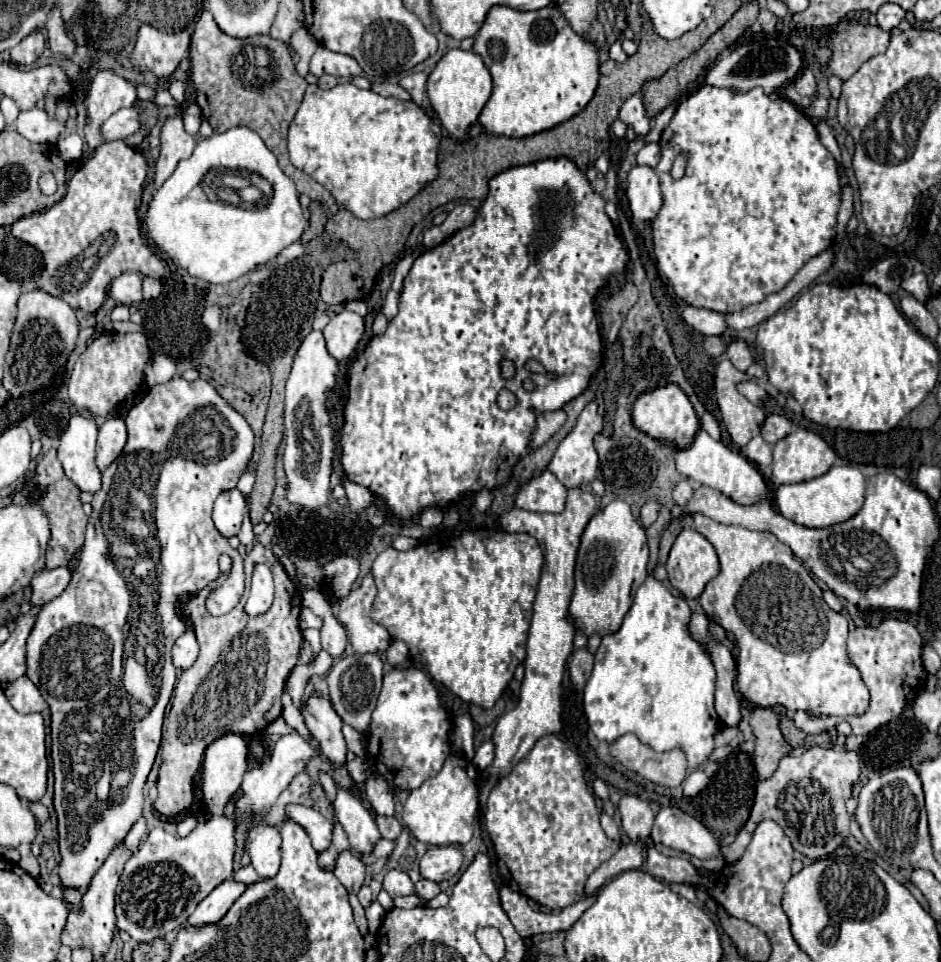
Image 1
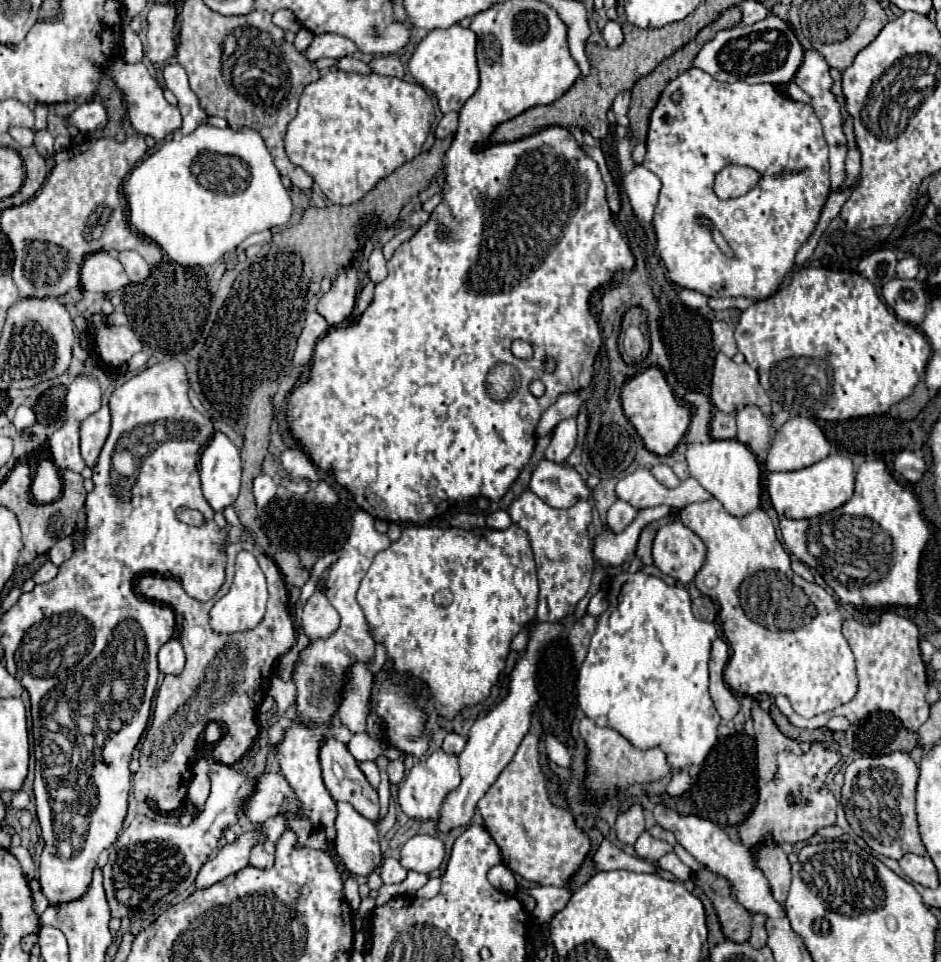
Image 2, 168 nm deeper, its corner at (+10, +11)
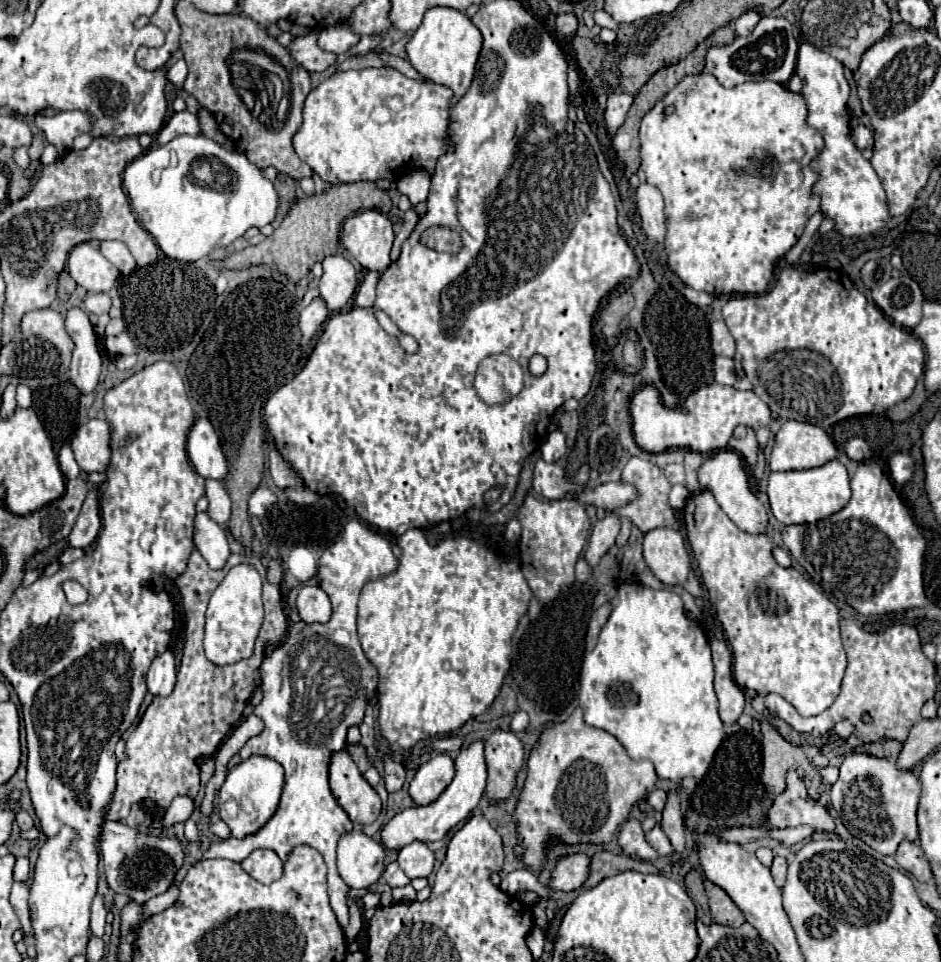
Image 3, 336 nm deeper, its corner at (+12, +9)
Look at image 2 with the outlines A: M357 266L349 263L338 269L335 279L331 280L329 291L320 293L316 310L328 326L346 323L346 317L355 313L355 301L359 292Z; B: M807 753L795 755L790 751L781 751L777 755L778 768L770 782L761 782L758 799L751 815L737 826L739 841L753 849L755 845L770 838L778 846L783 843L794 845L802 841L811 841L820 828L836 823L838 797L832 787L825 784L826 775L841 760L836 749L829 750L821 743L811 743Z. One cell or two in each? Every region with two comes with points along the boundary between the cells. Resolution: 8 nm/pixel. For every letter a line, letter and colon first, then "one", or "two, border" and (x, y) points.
A: one
B: one

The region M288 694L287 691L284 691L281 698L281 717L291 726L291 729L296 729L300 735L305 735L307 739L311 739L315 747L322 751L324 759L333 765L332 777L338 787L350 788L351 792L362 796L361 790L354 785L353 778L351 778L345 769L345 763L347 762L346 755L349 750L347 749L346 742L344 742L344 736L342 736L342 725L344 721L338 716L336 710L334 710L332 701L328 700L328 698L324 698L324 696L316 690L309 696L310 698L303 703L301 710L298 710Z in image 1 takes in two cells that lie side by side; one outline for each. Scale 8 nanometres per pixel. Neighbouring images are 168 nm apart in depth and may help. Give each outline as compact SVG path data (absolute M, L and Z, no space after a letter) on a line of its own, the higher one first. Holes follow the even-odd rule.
M318 690L309 697L301 707L301 716L310 735L317 740L324 759L333 765L332 777L335 783L338 787L350 788L351 792L362 796L361 790L354 785L353 778L345 769L349 750L342 736L344 721L334 710L332 701L324 698Z
M284 691L281 698L281 717L283 717L286 723L291 726L291 729L296 729L299 731L300 735L305 735L307 739L311 739L311 742L313 742L315 747L318 748L319 744L317 744L317 740L315 740L315 738L310 735L310 731L305 726L304 719L301 716L301 710L298 710L298 708L294 706L293 701L288 694L289 693L287 691Z

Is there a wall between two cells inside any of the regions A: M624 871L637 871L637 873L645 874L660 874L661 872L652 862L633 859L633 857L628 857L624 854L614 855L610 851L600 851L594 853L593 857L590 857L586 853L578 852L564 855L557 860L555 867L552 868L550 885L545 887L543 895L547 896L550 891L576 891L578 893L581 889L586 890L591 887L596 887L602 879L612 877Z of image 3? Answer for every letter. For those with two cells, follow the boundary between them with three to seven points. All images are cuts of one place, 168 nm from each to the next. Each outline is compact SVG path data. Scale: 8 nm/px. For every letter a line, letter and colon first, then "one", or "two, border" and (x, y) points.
A: two, border (591, 857), (588, 874), (582, 883), (582, 888)

